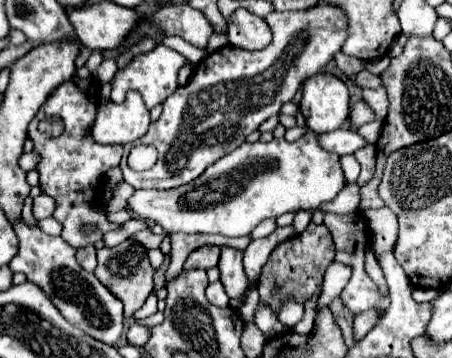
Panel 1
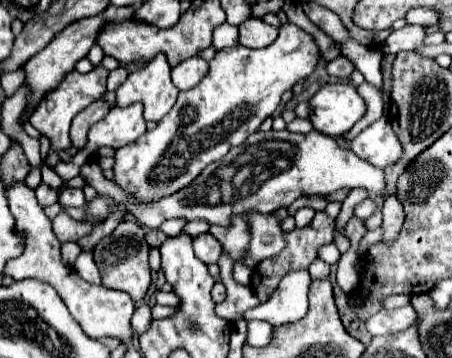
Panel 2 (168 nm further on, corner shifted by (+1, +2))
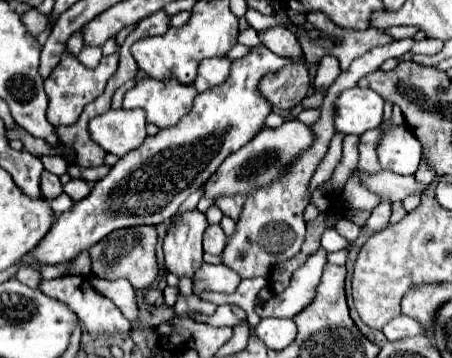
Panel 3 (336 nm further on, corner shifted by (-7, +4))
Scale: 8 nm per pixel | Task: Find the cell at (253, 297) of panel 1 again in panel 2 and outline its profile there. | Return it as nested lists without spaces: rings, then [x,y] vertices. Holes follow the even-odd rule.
[[[240,262],[234,264],[232,278],[234,278],[237,283],[248,286],[248,284],[250,284],[250,274],[252,274],[252,270],[248,270],[244,264],[240,264]]]

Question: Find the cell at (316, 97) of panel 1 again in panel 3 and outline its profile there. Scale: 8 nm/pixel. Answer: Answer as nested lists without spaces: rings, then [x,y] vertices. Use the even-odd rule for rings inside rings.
[[[370,88],[342,90],[336,100],[334,128],[340,134],[364,134],[382,122],[384,98]]]

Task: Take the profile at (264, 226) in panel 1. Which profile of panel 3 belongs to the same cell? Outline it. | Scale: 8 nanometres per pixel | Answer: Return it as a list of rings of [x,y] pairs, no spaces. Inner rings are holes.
[[[335,132],[332,140],[330,141],[328,151],[321,163],[319,164],[317,170],[314,172],[310,184],[309,193],[311,194],[317,187],[326,182],[328,178],[332,175],[334,168],[340,162],[342,157],[342,141],[343,135],[339,132]]]

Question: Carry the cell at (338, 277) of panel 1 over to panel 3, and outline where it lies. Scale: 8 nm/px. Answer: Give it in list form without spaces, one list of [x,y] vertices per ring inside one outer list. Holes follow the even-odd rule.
[[[330,230],[330,232],[324,232],[324,236],[322,236],[322,248],[326,250],[326,252],[336,252],[336,250],[344,250],[344,248],[348,248],[348,240],[346,238],[342,238],[336,230]]]

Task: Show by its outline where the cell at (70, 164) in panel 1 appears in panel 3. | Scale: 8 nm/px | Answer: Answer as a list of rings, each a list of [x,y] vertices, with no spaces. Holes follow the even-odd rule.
[[[64,52],[64,60],[60,60],[60,68],[56,68],[56,72],[52,72],[52,76],[44,82],[44,88],[46,88],[46,94],[48,94],[46,118],[50,120],[50,124],[52,126],[72,126],[78,120],[78,116],[82,114],[84,106],[88,102],[96,100],[104,92],[108,78],[114,76],[116,70],[118,70],[118,54],[104,56],[100,60],[98,68],[88,70],[74,56]]]

